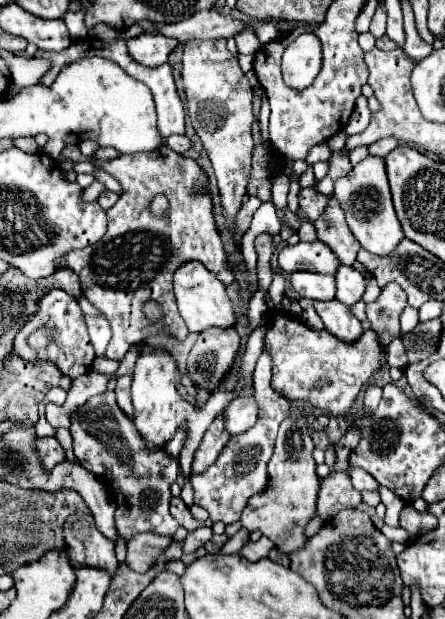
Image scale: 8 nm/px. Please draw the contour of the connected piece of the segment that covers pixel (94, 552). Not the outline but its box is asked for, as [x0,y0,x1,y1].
[64,513,118,575]

